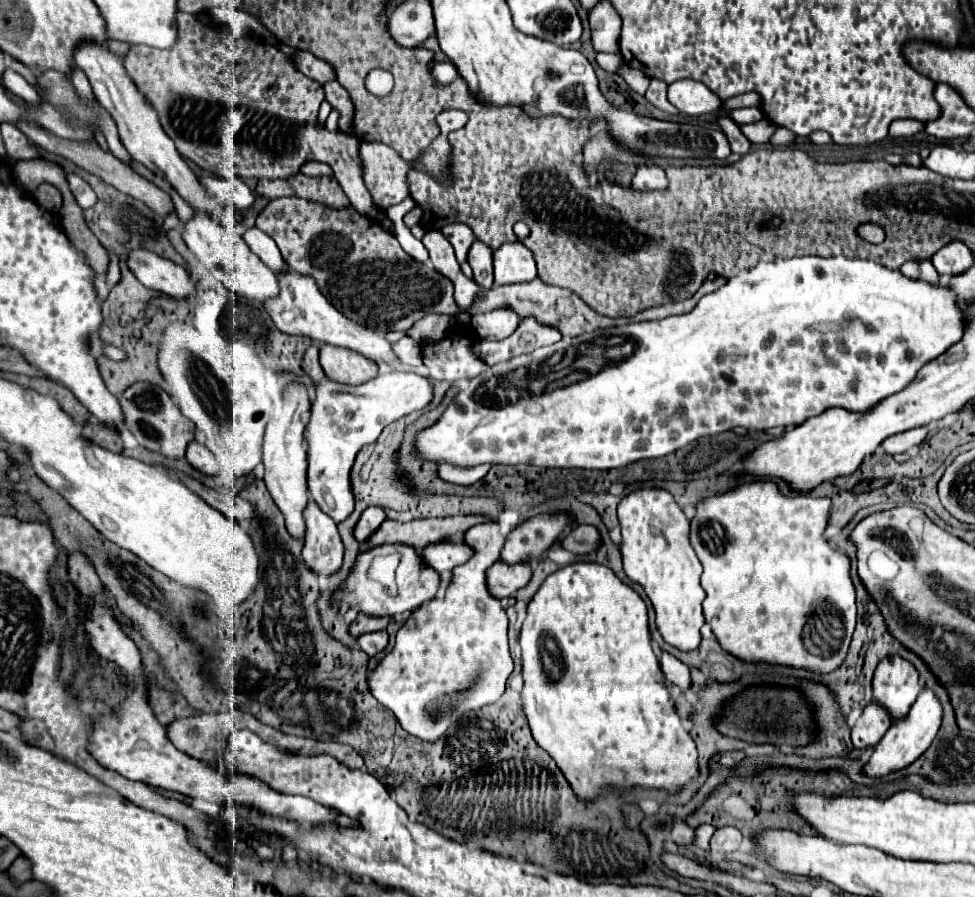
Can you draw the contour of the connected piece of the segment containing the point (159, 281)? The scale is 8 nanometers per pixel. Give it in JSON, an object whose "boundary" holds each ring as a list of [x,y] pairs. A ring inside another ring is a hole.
{"boundary":[[[135,250],[127,260],[129,268],[135,272],[139,282],[151,290],[169,294],[173,298],[191,298],[195,296],[195,282],[189,272],[161,256],[155,256],[147,250]]]}

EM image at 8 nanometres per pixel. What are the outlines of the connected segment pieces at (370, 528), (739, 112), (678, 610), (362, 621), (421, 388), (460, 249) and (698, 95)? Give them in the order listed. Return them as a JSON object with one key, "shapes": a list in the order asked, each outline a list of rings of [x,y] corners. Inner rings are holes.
{"shapes":[[[[369,506],[369,508],[361,514],[361,518],[359,518],[359,522],[357,522],[355,530],[353,530],[355,540],[357,540],[357,542],[365,542],[365,540],[381,526],[381,522],[383,522],[385,518],[387,518],[387,516],[385,516],[383,508]]],[[[735,108],[735,110],[725,110],[737,124],[747,124],[747,122],[757,122],[763,118],[761,108]]],[[[637,488],[633,492],[629,492],[617,508],[619,514],[619,524],[621,524],[621,558],[623,558],[623,568],[625,574],[643,586],[645,594],[649,596],[655,614],[657,614],[657,628],[663,636],[665,642],[677,646],[679,650],[695,650],[699,646],[699,630],[705,622],[703,618],[703,600],[705,600],[705,590],[699,584],[699,576],[701,576],[701,564],[693,552],[693,548],[689,546],[689,520],[683,514],[683,510],[677,506],[677,502],[673,500],[673,494],[665,488]]],[[[357,616],[355,622],[349,626],[349,634],[353,638],[359,638],[361,634],[367,634],[367,632],[375,632],[375,630],[385,630],[389,618],[373,618],[373,616]]],[[[311,346],[305,352],[303,370],[315,384],[315,400],[311,402],[311,418],[305,428],[307,440],[307,486],[313,494],[315,502],[321,506],[325,514],[329,514],[335,522],[341,522],[353,512],[353,494],[349,484],[349,470],[353,466],[355,454],[361,446],[375,442],[381,430],[395,422],[397,418],[411,414],[415,410],[423,410],[433,394],[431,384],[425,376],[415,372],[393,372],[383,374],[369,380],[363,386],[345,386],[339,382],[331,382],[319,364],[319,348]]],[[[455,222],[455,224],[447,224],[441,232],[445,234],[445,238],[447,238],[447,240],[451,242],[451,246],[455,248],[457,262],[459,262],[459,264],[465,262],[467,252],[469,252],[469,248],[471,248],[471,244],[475,242],[475,236],[473,236],[471,228],[465,226],[465,224],[457,224],[457,222]]],[[[677,80],[669,84],[669,102],[679,112],[689,116],[723,112],[723,102],[719,100],[719,96],[709,92],[705,84],[693,80]]]]}

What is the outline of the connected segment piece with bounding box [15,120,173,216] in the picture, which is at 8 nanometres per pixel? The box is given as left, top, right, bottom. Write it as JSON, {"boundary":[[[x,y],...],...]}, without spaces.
{"boundary":[[[17,120],[17,122],[15,122],[15,126],[17,126],[17,128],[19,128],[19,130],[21,130],[21,132],[23,132],[23,134],[33,142],[33,144],[37,144],[39,148],[43,148],[43,150],[47,150],[47,152],[51,152],[51,154],[63,156],[63,158],[71,160],[73,164],[77,164],[77,166],[81,166],[81,168],[89,170],[91,174],[99,176],[103,182],[111,184],[113,188],[117,188],[117,190],[121,190],[121,192],[125,192],[125,194],[129,194],[129,196],[133,196],[133,198],[141,200],[143,204],[147,204],[149,208],[153,208],[153,212],[159,212],[161,216],[165,216],[167,212],[171,212],[171,210],[173,210],[173,202],[171,202],[171,196],[169,196],[167,192],[163,192],[161,188],[157,188],[157,186],[155,186],[153,182],[149,182],[147,178],[139,176],[137,172],[133,172],[127,164],[123,164],[121,160],[117,160],[111,152],[105,152],[99,144],[93,144],[93,142],[75,144],[75,140],[57,138],[57,136],[53,136],[49,130],[41,128],[37,122],[29,122],[29,120]]]}

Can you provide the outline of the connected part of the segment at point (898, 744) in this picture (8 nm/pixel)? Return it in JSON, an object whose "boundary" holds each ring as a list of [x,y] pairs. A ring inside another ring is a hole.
{"boundary":[[[931,688],[921,690],[919,698],[915,700],[913,708],[909,710],[909,716],[905,716],[905,720],[897,720],[897,724],[891,724],[891,728],[885,732],[881,742],[875,746],[875,752],[871,754],[869,762],[865,764],[865,772],[869,776],[885,776],[893,770],[901,770],[901,768],[909,766],[911,762],[915,762],[937,736],[941,720],[943,720],[943,706],[941,706],[937,694]]]}

